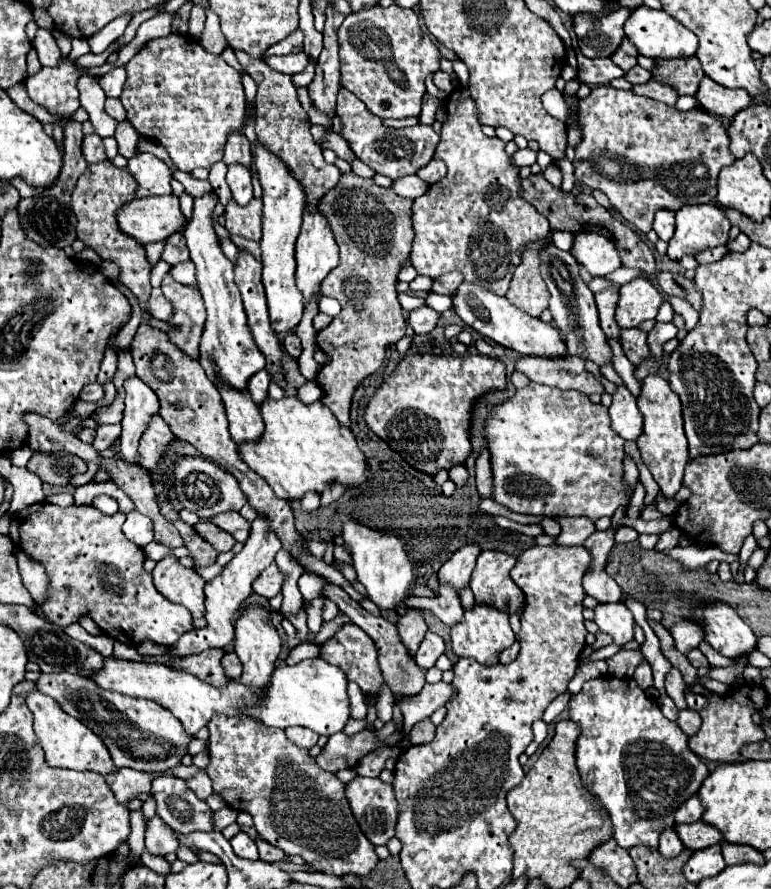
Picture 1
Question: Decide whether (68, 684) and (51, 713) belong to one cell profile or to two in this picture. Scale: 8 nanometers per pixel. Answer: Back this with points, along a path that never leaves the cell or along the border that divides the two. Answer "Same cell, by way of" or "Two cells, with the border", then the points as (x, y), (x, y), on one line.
Two cells, with the border (36, 690), (48, 697), (53, 697), (54, 701), (61, 705), (64, 713), (81, 721), (88, 729), (91, 729), (100, 737), (108, 748), (114, 763)

